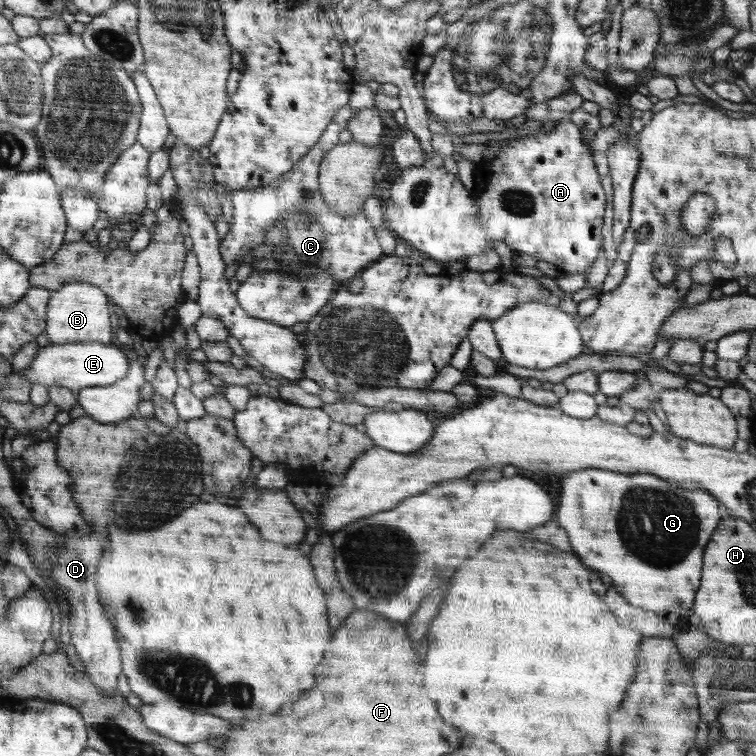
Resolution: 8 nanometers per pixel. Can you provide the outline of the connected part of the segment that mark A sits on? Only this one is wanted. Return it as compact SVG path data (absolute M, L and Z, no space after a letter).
M569 118L562 119L557 123L556 128L558 132L552 130L541 131L540 134L526 134L522 137L505 139L498 149L498 153L490 159L486 159L486 176L477 180L476 184L480 184L480 194L474 196L472 192L466 190L466 186L454 176L454 174L445 171L444 166L437 168L435 164L425 166L410 166L402 170L402 174L396 178L396 181L390 188L390 198L384 203L384 220L386 227L390 231L394 231L398 240L405 241L410 246L419 250L425 257L437 260L458 260L458 258L468 258L468 256L476 256L476 254L482 254L486 250L492 250L494 244L506 244L508 248L514 251L522 252L534 256L538 261L545 260L546 262L552 262L560 272L566 273L579 273L584 272L586 268L589 268L594 264L598 254L600 254L600 248L602 248L602 218L604 218L604 208L606 208L606 196L604 196L604 190L600 186L600 178L598 178L598 172L596 172L596 166L592 162L592 152L588 156L588 148L582 144L582 136L578 132L578 125L574 124Z

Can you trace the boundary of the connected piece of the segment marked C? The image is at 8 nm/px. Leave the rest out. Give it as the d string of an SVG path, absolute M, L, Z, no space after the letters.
M350 106L338 109L337 116L330 121L328 128L313 148L294 166L293 170L271 185L260 186L258 190L233 192L232 224L226 237L220 241L221 255L226 261L226 266L250 264L256 271L277 270L296 275L298 279L309 278L318 271L328 271L334 277L334 288L338 289L344 288L355 276L359 276L363 269L384 256L376 231L362 211L348 216L336 214L328 209L319 192L318 176L321 163L325 160L326 153L339 144L340 132L346 130L348 120L355 113Z

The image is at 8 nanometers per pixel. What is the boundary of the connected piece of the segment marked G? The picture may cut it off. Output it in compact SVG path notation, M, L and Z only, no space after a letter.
M578 470L564 476L555 519L568 532L572 552L586 560L586 566L610 576L614 590L633 607L658 613L668 623L694 619L693 604L702 576L702 555L718 522L720 501L700 488L684 487L646 471Z

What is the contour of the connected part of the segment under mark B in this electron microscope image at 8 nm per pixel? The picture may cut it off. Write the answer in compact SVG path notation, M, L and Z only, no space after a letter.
M72 282L55 290L53 298L49 299L45 333L58 345L72 341L98 341L100 344L110 344L108 338L112 338L112 326L106 294L98 286L87 282Z

